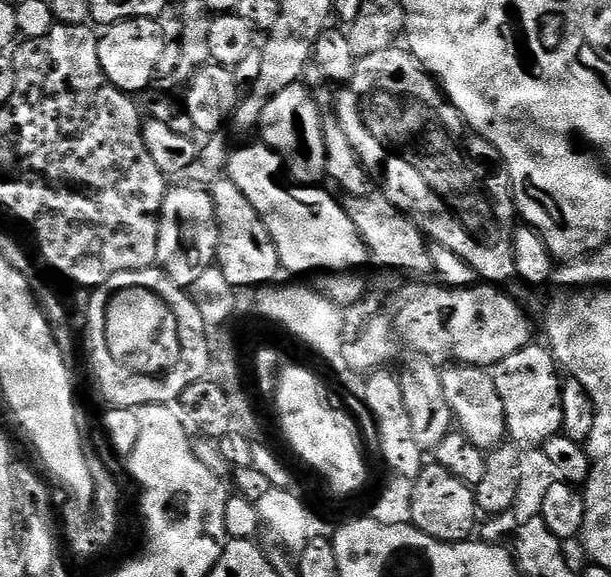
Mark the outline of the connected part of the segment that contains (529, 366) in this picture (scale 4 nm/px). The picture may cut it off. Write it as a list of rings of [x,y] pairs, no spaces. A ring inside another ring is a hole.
[[[528,344],[526,348],[517,350],[517,354],[509,354],[509,358],[493,368],[497,394],[501,394],[501,402],[505,405],[505,422],[510,443],[523,450],[542,449],[543,445],[563,430],[561,369],[552,356],[550,347],[540,344]]]

